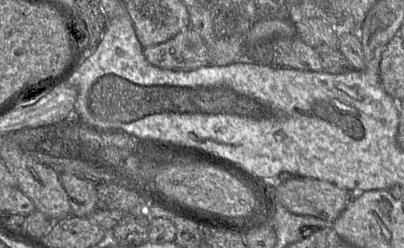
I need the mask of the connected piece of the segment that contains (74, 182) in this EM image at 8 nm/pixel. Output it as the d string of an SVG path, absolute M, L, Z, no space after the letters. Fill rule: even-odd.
M61 173L60 181L68 195L72 215L88 217L97 208L98 183L72 173Z

